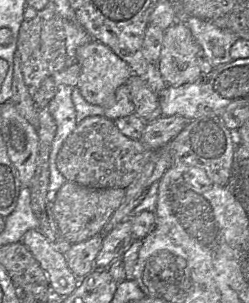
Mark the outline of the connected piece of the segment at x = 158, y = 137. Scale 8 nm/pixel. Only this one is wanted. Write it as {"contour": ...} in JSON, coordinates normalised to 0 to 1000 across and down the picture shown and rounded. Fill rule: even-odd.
{"contour":[[[719,380],[643,383],[590,403],[562,465],[602,495],[635,498],[707,452],[755,396]]]}

